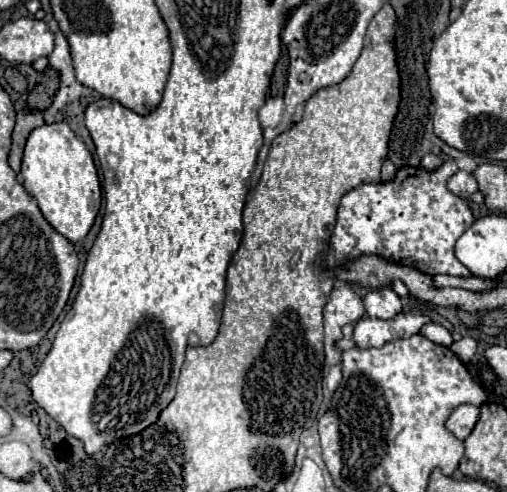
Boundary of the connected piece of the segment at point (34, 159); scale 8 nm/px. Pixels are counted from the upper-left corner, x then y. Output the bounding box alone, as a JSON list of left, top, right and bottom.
[20,121,102,241]

